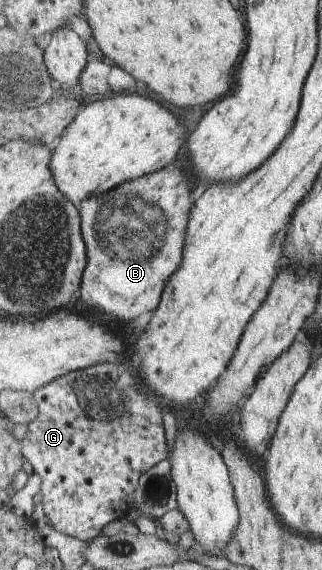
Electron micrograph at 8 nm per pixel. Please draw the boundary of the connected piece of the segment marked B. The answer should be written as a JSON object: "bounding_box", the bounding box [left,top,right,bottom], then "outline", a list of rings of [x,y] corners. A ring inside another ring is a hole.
{"bounding_box":[79,164,195,323],"outline":[[[173,164],[84,200],[79,210],[82,235],[88,252],[88,267],[84,272],[79,296],[91,310],[103,314],[106,323],[131,322],[143,312],[155,311],[159,306],[168,280],[176,274],[183,262],[188,224],[195,203],[191,198],[189,176]]]}

